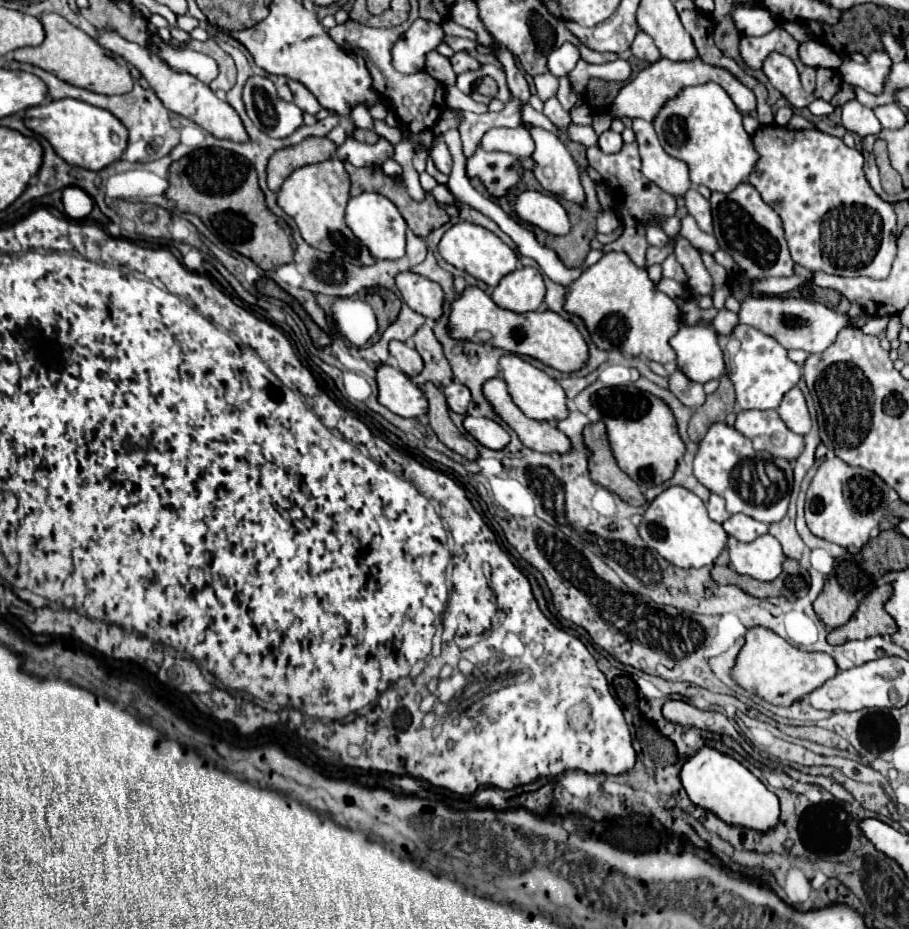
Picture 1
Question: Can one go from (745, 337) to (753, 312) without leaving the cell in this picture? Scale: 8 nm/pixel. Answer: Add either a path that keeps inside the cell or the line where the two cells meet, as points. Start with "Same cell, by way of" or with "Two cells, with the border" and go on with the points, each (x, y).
Two cells, with the border (718, 334), (729, 335), (733, 333), (738, 323), (746, 324), (767, 336), (771, 336), (788, 351)

